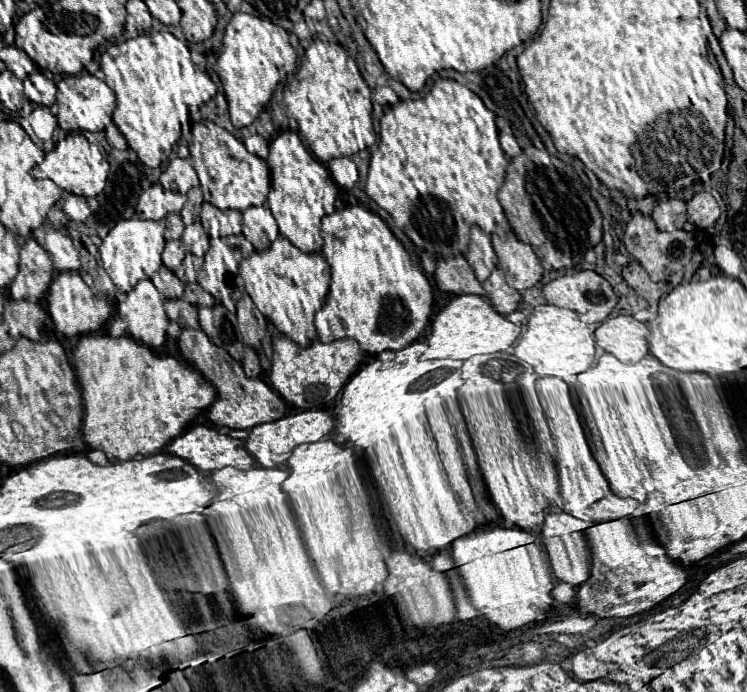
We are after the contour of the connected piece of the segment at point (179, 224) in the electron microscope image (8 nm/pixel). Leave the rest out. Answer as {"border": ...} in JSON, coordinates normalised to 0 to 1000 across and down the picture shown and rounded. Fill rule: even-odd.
{"border":[[[226,308],[221,314],[221,340],[224,340],[224,345],[242,345],[245,331],[248,331],[248,325],[245,325],[245,316],[242,316],[240,308]]]}

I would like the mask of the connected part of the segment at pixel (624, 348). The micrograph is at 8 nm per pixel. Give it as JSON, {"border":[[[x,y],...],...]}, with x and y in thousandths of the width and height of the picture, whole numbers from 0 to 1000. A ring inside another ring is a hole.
{"border":[[[842,455],[815,458],[797,475],[797,496],[834,525],[853,525],[869,510],[866,487],[866,470]]]}

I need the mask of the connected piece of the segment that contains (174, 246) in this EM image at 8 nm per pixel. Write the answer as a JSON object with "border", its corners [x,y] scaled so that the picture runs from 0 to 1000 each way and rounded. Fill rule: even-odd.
{"border":[[[224,348],[221,363],[218,363],[218,383],[221,383],[224,389],[234,392],[234,389],[242,383],[245,371],[248,371],[248,357],[245,357],[245,351],[242,351],[242,348]]]}

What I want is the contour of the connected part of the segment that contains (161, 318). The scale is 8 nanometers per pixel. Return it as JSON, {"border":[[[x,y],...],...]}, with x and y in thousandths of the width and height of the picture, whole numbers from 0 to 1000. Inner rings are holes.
{"border":[[[199,403],[186,406],[170,432],[159,438],[159,455],[170,467],[170,478],[178,490],[199,501],[216,501],[221,496],[226,461],[218,438],[221,429],[210,423]]]}

